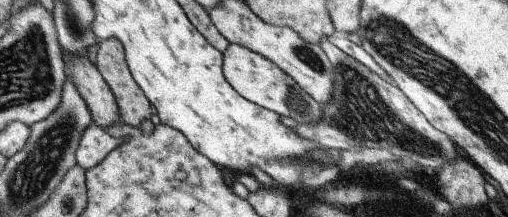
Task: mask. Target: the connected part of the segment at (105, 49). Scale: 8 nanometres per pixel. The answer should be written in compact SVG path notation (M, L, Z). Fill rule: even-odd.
M114 38L98 41L94 59L100 77L114 96L122 124L136 128L154 112L128 71L122 44Z

